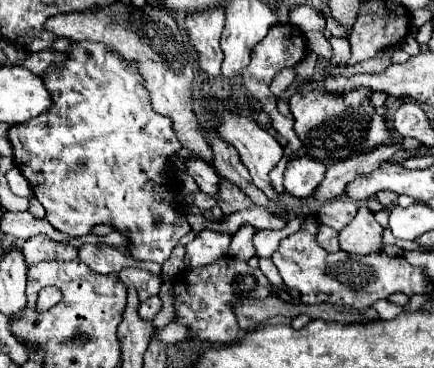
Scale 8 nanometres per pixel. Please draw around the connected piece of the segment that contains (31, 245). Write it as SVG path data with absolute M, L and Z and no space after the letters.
M37 235L23 243L23 257L27 267L33 267L41 261L73 261L77 259L77 249L71 245L63 245L59 241L47 239L43 235Z

